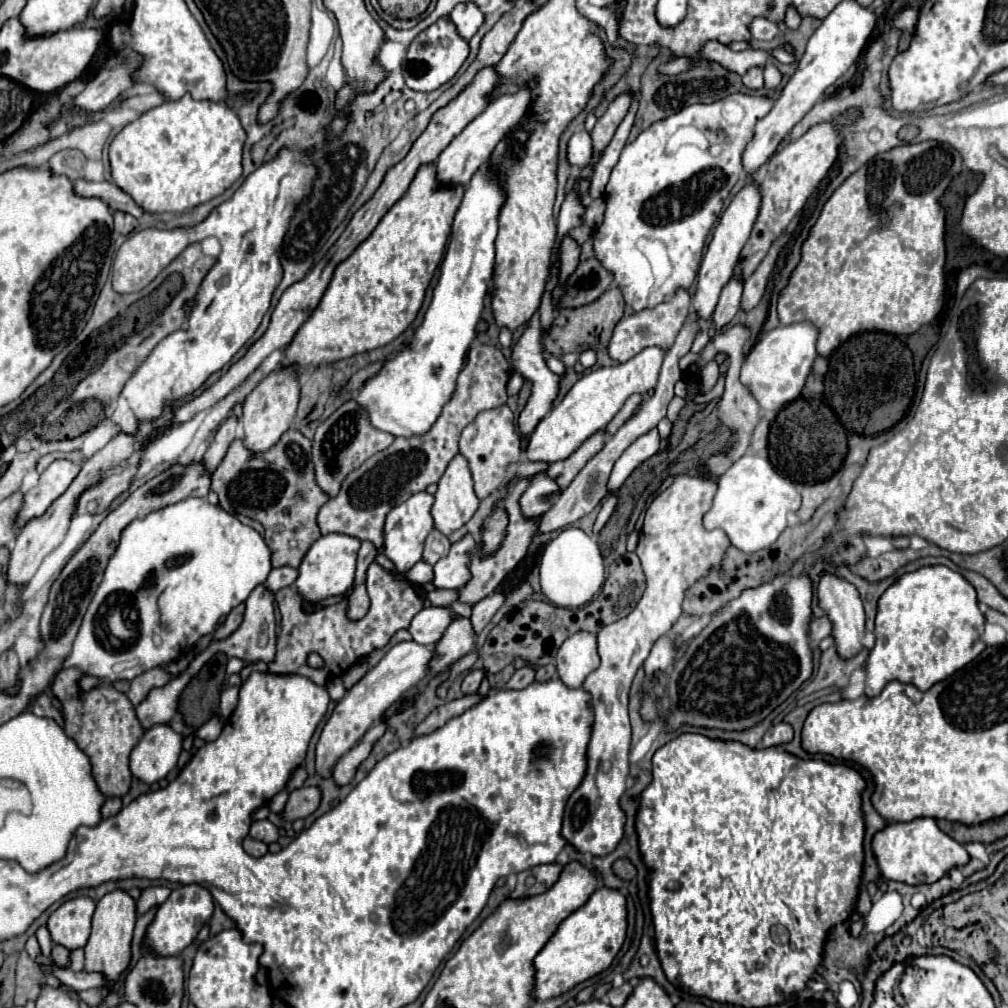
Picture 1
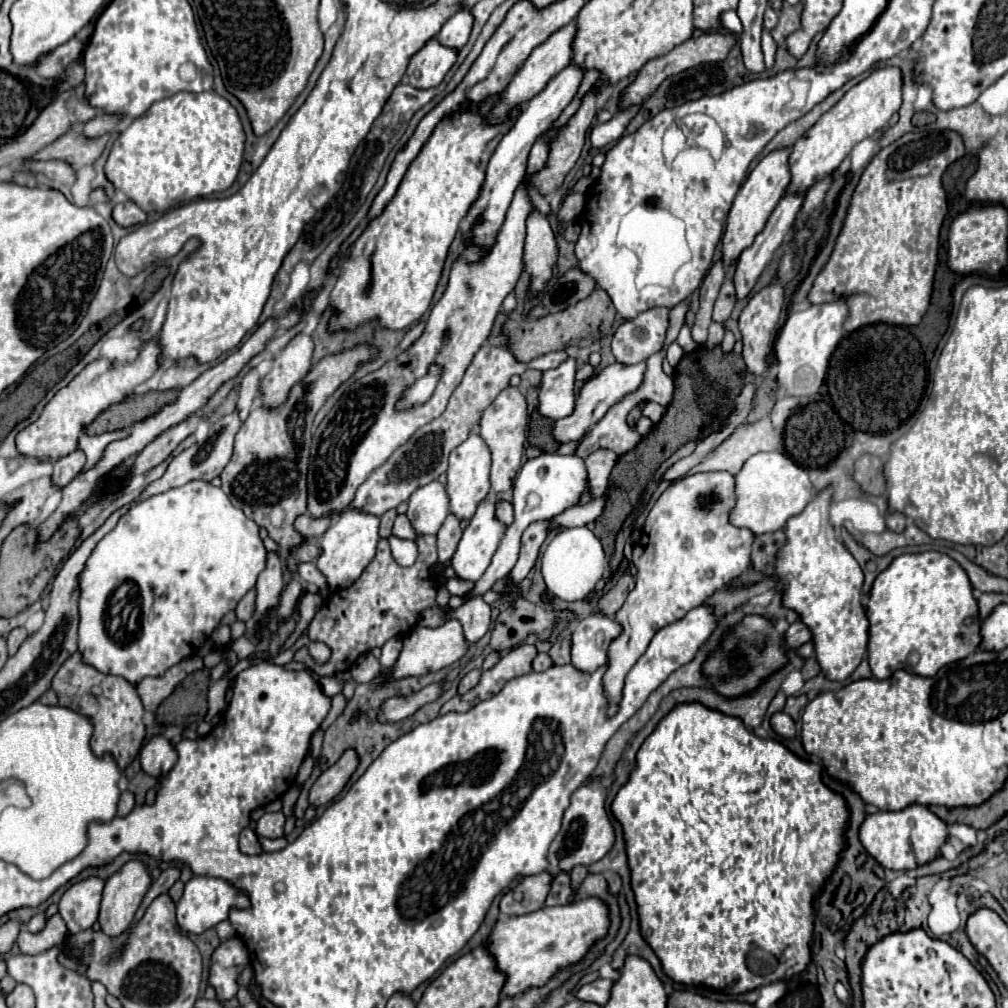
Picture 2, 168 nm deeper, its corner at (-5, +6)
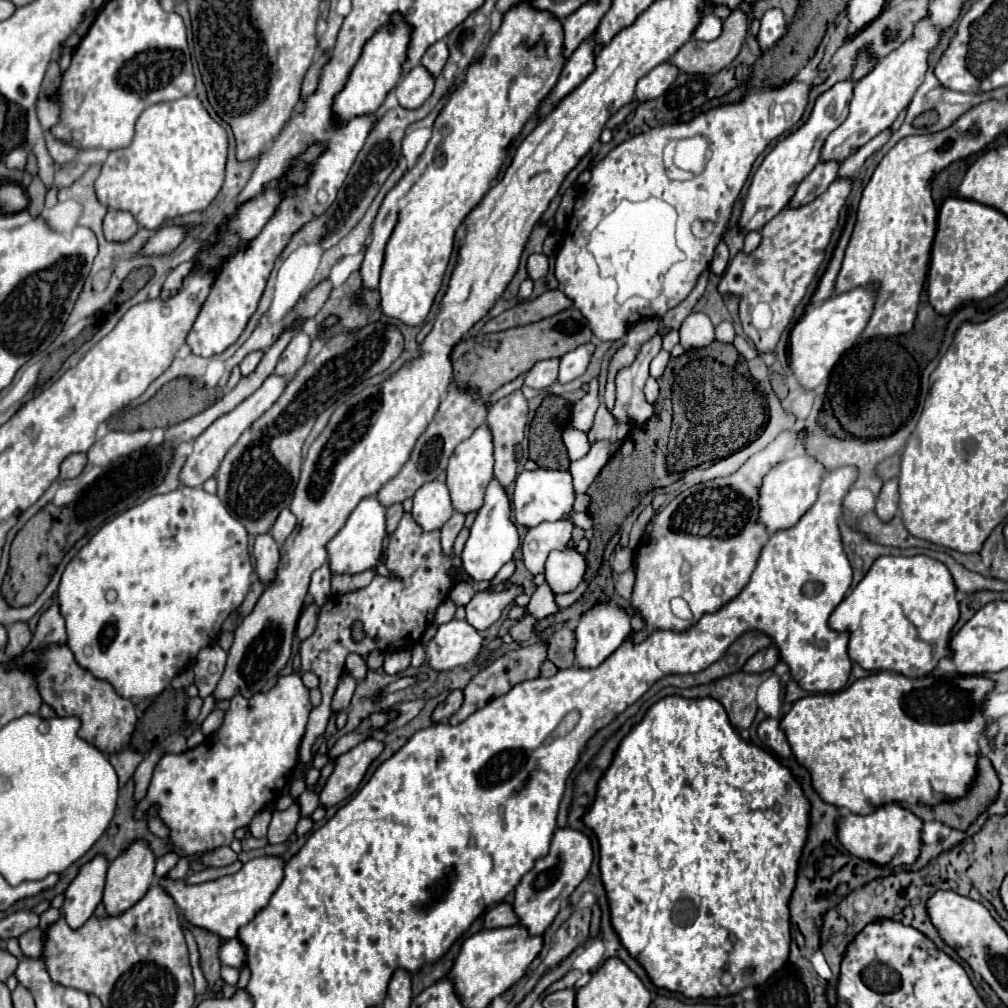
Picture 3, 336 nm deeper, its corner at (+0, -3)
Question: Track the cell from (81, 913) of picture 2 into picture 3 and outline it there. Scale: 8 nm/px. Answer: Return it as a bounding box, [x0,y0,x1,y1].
[61,855,107,929]

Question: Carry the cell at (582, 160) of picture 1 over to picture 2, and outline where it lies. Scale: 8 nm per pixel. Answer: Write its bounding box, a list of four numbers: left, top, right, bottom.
[590,106,638,148]

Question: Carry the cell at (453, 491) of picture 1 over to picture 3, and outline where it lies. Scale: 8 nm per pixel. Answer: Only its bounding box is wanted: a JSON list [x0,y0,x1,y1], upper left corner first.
[447,425,493,513]

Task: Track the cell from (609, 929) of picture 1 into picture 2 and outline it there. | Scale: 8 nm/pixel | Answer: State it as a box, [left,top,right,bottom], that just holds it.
[488,896,610,996]

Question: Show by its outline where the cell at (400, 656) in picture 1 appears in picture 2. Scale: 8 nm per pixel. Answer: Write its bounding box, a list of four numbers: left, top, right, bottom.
[388,620,466,682]

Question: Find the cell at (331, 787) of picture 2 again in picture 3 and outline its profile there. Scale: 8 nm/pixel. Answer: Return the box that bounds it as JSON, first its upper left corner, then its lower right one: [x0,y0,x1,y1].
[321,737,383,807]

